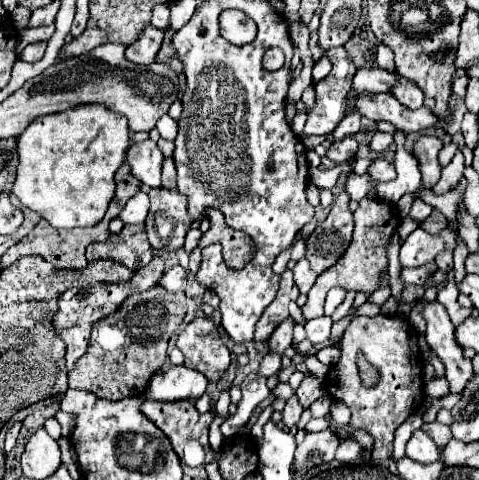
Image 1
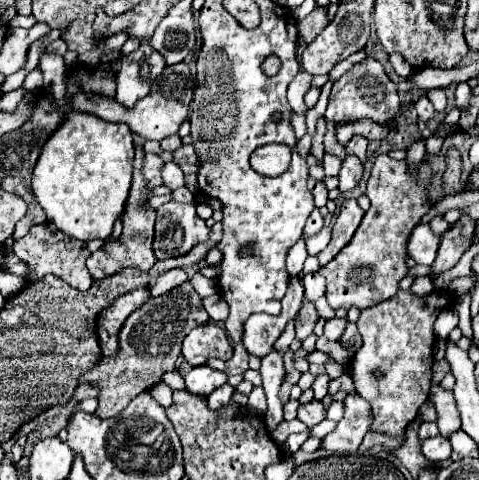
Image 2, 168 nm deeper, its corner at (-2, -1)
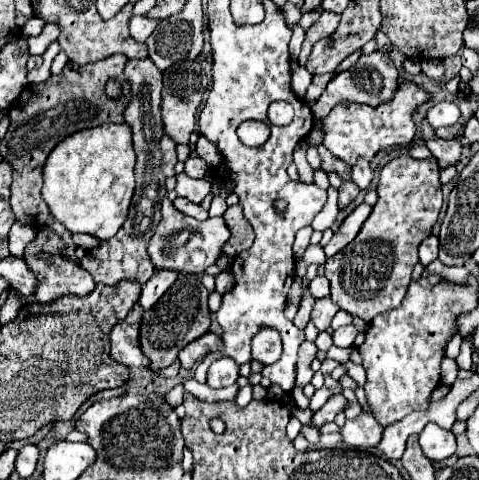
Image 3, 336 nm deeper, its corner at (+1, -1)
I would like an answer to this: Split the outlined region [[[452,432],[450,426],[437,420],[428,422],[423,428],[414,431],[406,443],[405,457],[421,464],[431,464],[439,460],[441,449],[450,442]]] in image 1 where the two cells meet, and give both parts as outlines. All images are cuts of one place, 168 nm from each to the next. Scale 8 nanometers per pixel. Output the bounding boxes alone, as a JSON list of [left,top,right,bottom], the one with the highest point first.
[[423,420,453,450],[405,428,441,464]]

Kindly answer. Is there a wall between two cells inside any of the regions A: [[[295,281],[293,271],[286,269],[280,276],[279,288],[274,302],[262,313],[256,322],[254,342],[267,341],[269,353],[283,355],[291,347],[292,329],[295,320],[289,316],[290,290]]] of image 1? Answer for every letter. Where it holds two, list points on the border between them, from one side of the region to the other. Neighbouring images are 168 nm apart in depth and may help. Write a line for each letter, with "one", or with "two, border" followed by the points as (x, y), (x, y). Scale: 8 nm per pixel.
A: two, border (289, 316), (284, 318), (275, 327), (267, 340)

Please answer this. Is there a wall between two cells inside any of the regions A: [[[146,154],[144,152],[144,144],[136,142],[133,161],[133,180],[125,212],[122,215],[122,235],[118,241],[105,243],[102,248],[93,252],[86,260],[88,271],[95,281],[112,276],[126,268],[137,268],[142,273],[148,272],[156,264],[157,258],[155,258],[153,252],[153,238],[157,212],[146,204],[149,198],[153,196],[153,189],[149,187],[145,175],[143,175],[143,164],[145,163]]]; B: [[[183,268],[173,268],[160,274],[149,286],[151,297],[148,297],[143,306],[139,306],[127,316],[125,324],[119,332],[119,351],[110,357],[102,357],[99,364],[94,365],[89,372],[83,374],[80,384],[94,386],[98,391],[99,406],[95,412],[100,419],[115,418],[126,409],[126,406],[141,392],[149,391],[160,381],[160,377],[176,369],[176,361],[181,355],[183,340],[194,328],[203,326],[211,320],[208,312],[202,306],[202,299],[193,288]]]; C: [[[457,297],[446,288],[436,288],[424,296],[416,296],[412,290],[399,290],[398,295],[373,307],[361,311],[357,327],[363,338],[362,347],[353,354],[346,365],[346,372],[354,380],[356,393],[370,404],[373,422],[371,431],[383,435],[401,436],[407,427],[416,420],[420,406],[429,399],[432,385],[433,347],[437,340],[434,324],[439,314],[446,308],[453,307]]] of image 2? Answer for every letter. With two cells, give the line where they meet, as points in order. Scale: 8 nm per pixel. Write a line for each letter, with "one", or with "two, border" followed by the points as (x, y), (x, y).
A: one
B: two, border (188, 280), (160, 295), (151, 297)
C: one

